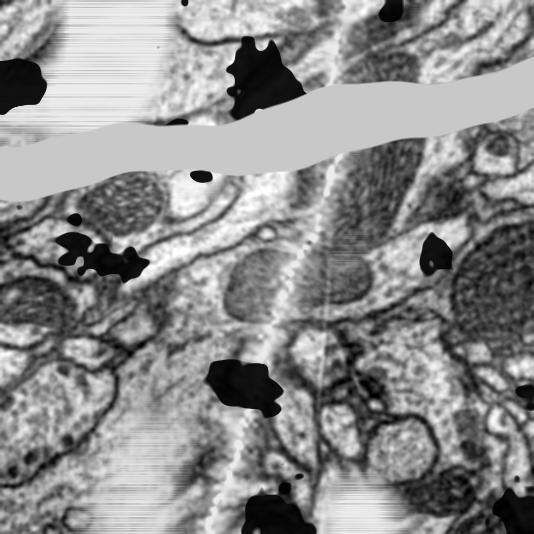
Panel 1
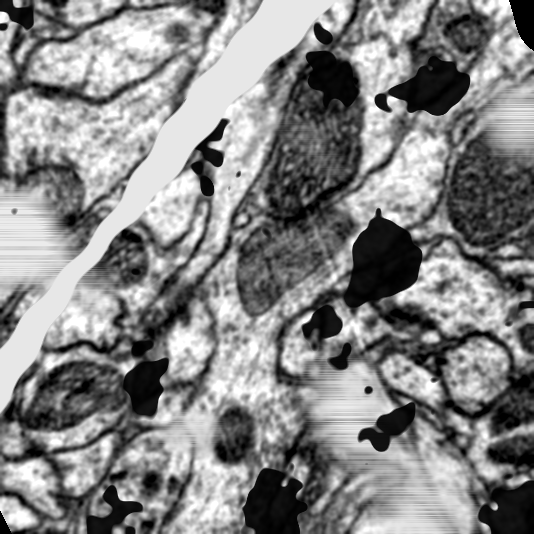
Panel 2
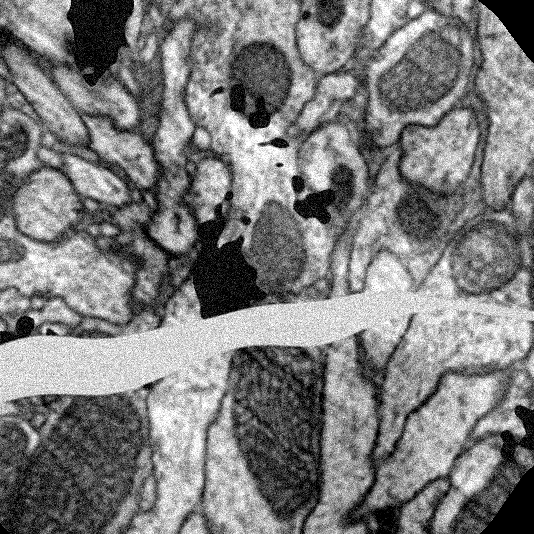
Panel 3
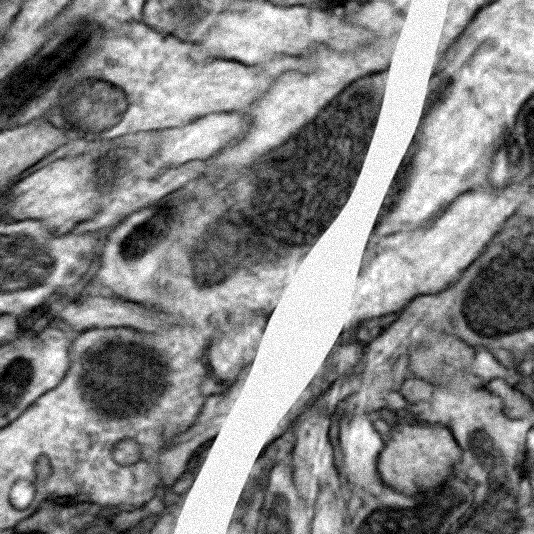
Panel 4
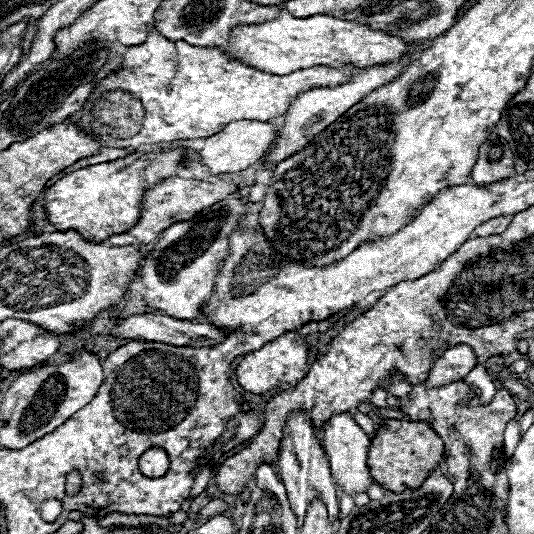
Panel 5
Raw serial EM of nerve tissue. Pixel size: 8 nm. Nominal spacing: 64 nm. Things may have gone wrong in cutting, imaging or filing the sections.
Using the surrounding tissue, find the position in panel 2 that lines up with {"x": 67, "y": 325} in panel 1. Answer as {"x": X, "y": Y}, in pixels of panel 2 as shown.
{"x": 120, "y": 400}

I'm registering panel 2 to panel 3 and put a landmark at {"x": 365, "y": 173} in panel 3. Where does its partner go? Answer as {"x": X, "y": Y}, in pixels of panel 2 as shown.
{"x": 163, "y": 313}

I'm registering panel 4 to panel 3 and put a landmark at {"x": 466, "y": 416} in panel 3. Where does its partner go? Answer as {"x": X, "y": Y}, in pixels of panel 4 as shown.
{"x": 215, "y": 20}

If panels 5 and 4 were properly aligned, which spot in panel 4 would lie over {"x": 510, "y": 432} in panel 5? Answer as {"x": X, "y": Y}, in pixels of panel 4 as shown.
{"x": 531, "y": 440}

